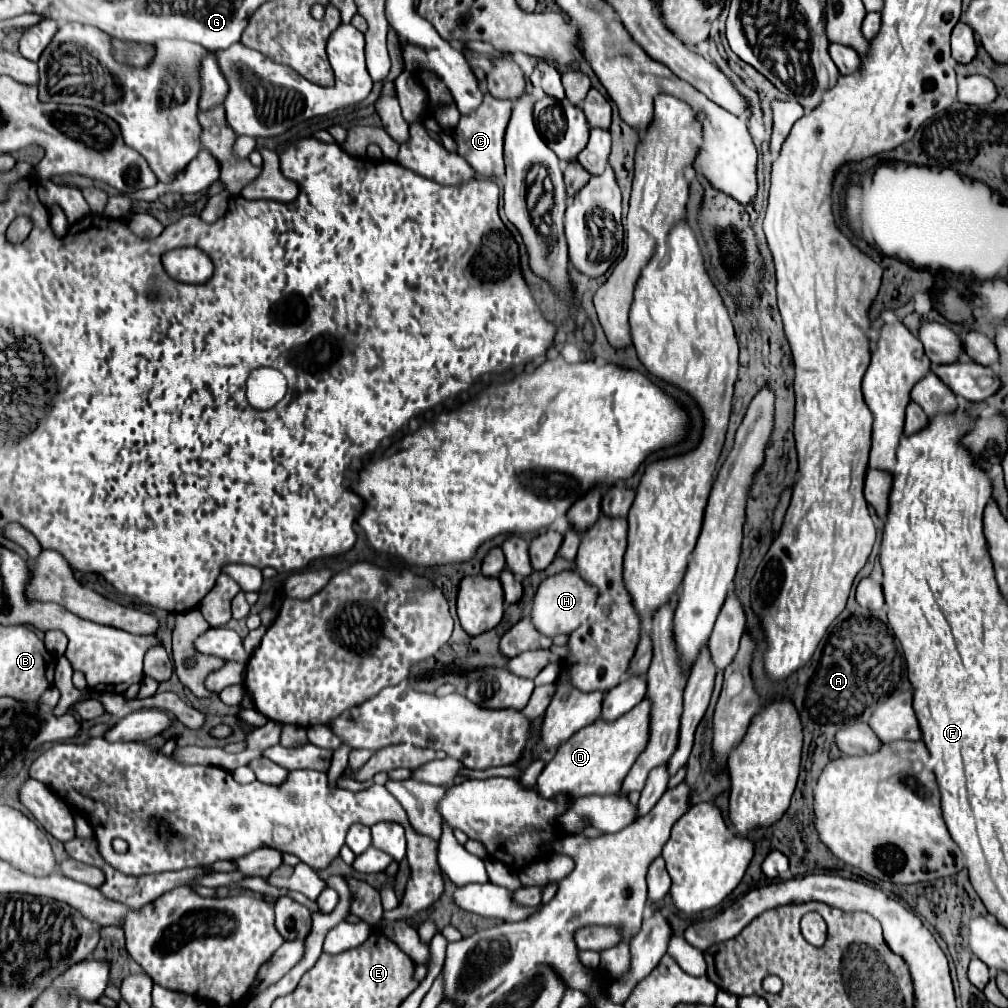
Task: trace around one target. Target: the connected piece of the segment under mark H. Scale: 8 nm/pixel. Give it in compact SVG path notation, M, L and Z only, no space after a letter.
M561 571L557 575L551 575L543 579L537 589L533 611L531 611L533 623L543 635L549 635L549 637L555 637L559 633L571 633L581 623L587 621L589 611L595 607L597 597L599 597L599 589L587 583L577 571Z

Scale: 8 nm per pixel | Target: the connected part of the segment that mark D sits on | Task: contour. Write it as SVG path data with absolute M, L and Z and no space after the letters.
M645 697L637 707L633 707L619 719L597 719L577 731L557 749L555 757L545 765L543 773L537 779L539 793L547 799L559 793L567 793L569 797L579 799L585 795L611 795L619 791L625 775L649 743L649 717L651 701L649 697Z

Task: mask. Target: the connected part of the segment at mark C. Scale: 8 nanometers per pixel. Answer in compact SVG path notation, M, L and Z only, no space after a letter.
M485 93L481 111L477 111L477 115L459 119L459 125L455 127L457 153L461 153L461 157L467 159L467 163L477 171L477 175L489 177L489 179L497 179L505 175L503 137L505 137L509 117L511 117L511 101L499 101L499 99L493 99L489 93Z

